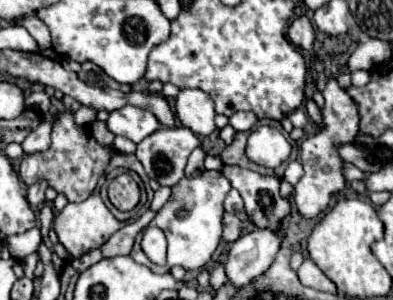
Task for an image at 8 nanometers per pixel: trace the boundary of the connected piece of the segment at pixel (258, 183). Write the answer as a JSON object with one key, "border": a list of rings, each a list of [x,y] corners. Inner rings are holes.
{"border":[[[224,166],[222,174],[244,198],[244,210],[256,228],[274,232],[280,228],[282,218],[292,214],[290,200],[280,196],[280,180],[276,176],[262,176],[240,166]]]}

